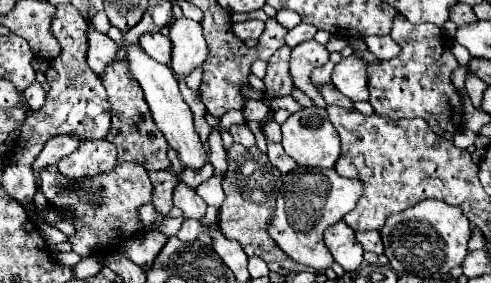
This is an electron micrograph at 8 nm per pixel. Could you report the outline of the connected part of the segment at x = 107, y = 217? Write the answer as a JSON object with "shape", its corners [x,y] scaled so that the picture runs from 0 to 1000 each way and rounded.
{"shape":[[[242,572],[222,615],[165,636],[141,636],[124,622],[116,587],[100,587],[79,615],[79,636],[84,678],[92,686],[96,714],[116,742],[149,763],[153,834],[145,834],[141,855],[149,869],[149,890],[157,890],[165,912],[198,905],[246,841],[267,841],[295,813],[283,777],[283,735],[308,714],[312,657],[299,601],[275,572]]]}

